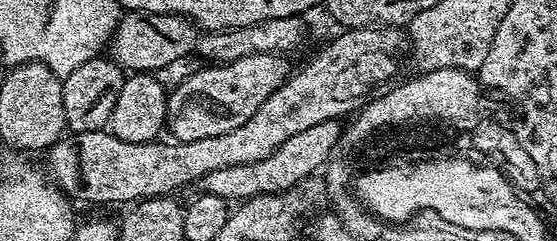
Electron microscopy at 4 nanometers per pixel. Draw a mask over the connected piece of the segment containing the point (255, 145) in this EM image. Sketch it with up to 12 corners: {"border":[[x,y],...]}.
{"border":[[346,28],[252,120],[191,142],[59,138],[75,203],[133,204],[256,164],[353,115],[397,72],[397,29]]}

